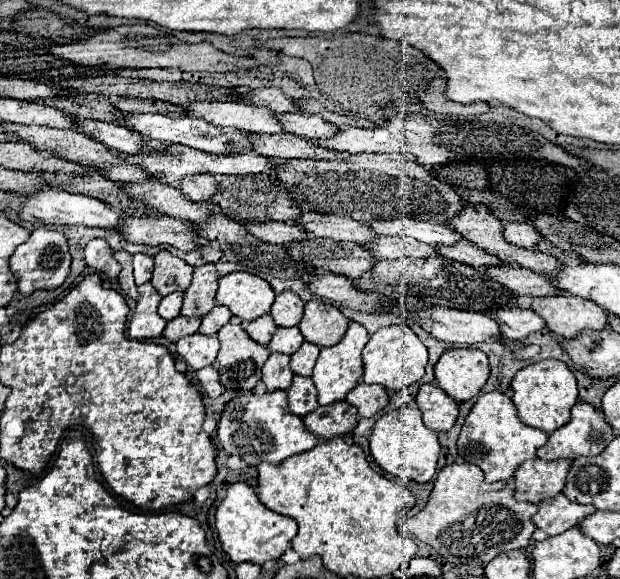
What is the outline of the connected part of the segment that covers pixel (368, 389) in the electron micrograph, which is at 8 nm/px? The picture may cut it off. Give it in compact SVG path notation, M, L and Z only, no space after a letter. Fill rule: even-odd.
M360 383L348 393L346 401L350 405L358 407L360 417L372 417L372 415L380 413L388 405L388 391L384 387L380 387L380 385Z

